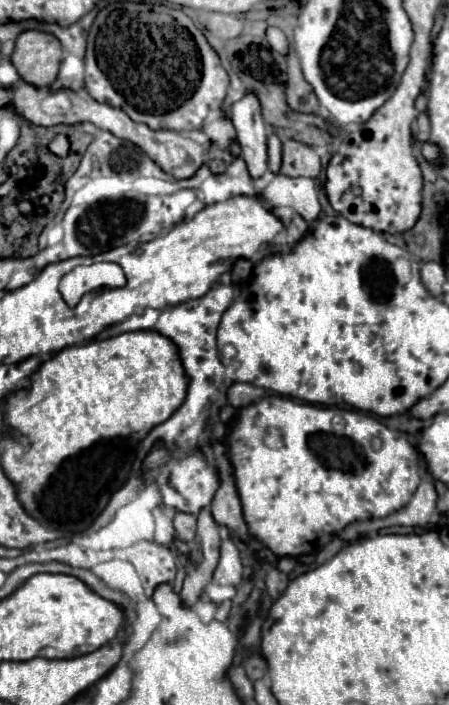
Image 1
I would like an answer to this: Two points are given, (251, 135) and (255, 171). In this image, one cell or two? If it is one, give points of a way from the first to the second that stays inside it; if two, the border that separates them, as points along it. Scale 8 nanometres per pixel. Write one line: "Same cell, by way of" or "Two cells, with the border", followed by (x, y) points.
Same cell, by way of (259, 156)

